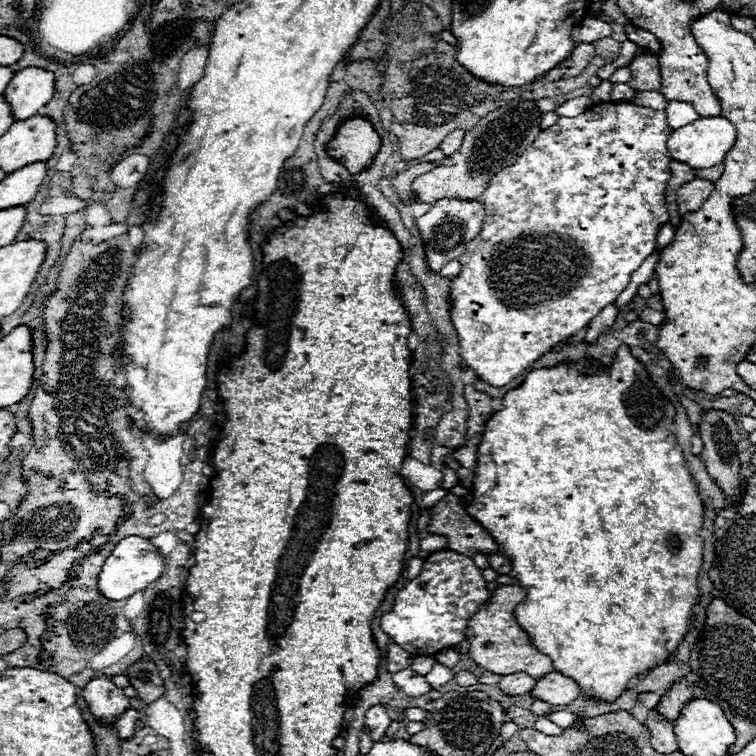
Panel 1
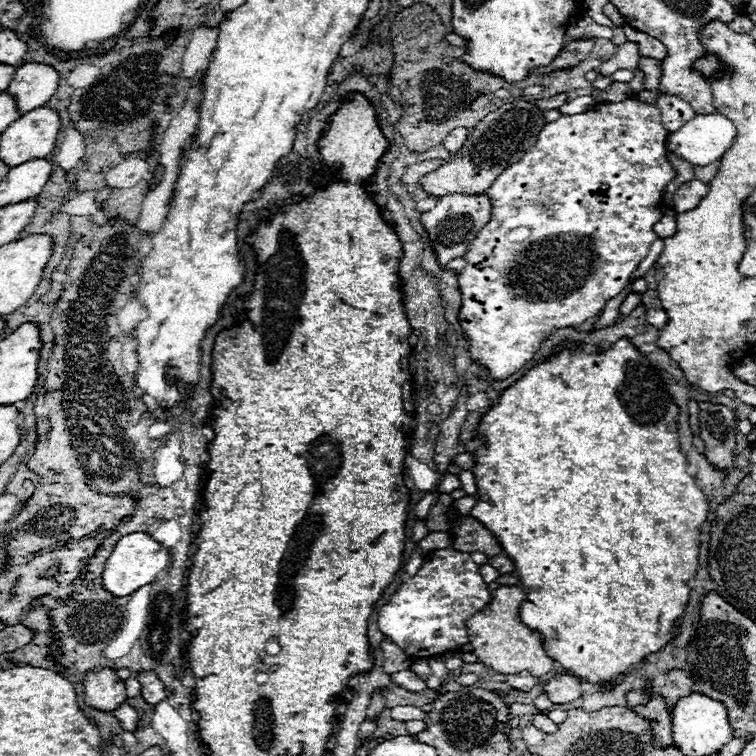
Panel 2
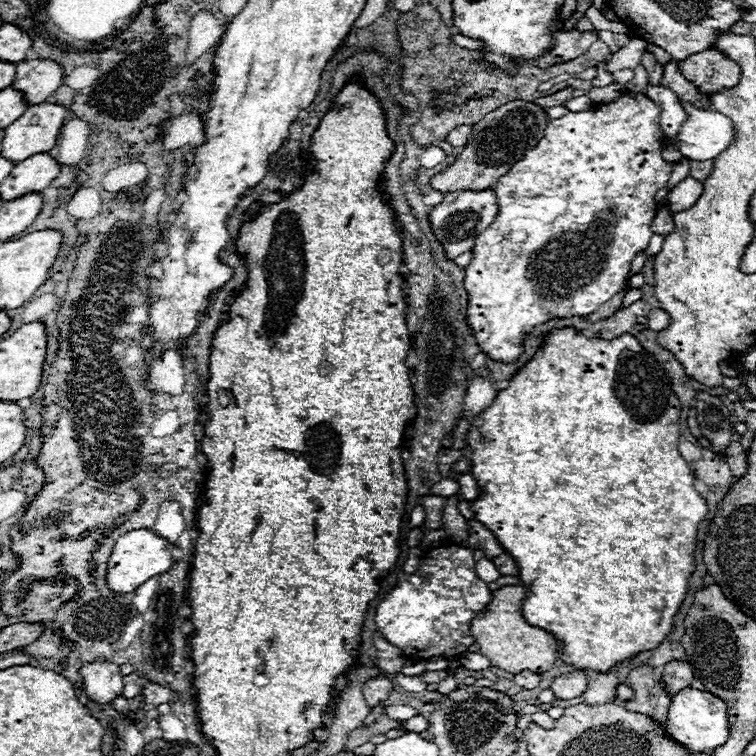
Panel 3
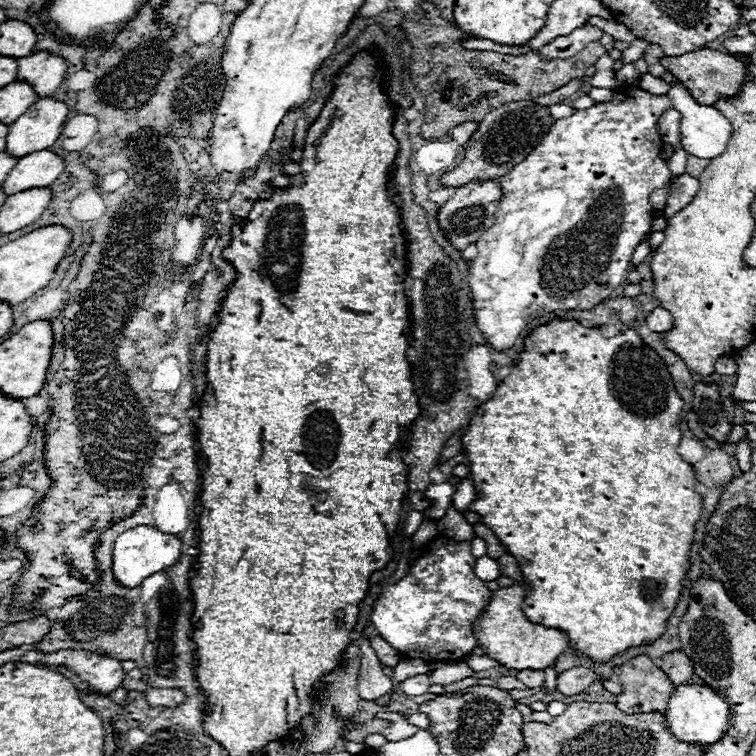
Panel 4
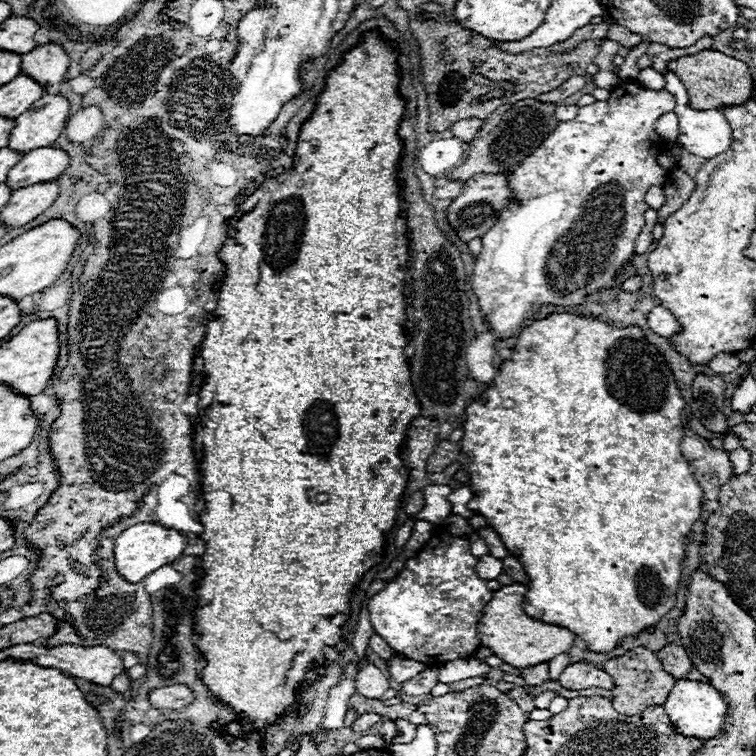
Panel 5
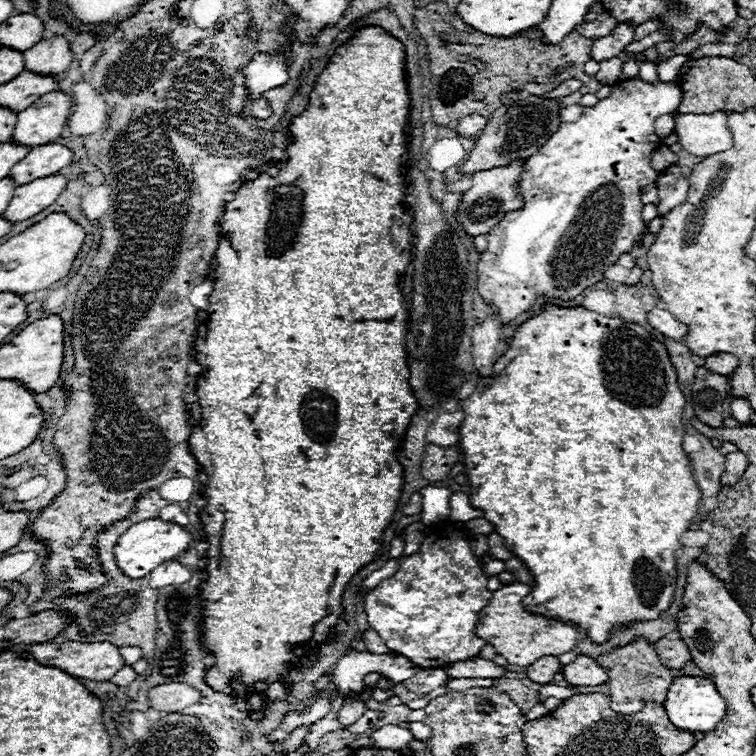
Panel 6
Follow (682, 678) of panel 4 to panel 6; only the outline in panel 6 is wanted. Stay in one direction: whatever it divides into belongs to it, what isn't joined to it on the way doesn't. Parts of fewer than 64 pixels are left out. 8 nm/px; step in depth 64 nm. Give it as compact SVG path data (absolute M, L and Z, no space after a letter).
M680 638L660 640L658 644L654 644L654 650L658 652L658 658L662 660L662 664L666 668L670 668L670 670L672 668L674 670L680 670L690 660L690 652L688 652L686 644Z

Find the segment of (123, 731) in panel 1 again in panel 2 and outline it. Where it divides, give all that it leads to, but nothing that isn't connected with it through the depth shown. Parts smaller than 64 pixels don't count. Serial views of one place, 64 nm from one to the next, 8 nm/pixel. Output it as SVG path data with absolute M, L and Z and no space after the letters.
M122 704L122 708L118 708L118 710L114 712L114 716L120 720L120 724L122 724L122 728L124 728L126 732L134 732L134 728L138 726L138 720L140 720L138 710L132 708L130 704Z

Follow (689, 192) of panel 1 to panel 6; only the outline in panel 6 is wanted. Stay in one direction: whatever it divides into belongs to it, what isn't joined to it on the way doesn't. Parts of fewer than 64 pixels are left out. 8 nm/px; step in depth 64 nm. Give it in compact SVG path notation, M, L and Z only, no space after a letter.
M676 164L668 166L662 172L662 176L658 176L656 186L658 186L658 198L660 198L660 204L658 204L658 214L660 216L666 216L672 208L680 206L688 198L690 184L684 178L680 166L676 166Z

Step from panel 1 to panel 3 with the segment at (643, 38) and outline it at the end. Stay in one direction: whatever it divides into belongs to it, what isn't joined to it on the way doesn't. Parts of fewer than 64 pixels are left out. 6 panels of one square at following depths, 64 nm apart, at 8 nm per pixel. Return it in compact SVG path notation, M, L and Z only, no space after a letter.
M646 42L646 50L648 50L660 64L670 62L670 54L668 54L664 48L658 48L654 42Z

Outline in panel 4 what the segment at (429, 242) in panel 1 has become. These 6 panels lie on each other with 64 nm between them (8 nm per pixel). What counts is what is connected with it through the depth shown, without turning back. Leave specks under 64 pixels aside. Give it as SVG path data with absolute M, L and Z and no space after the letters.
M492 180L474 182L474 184L462 186L462 188L456 188L454 196L450 196L450 200L444 202L438 210L438 226L456 250L464 250L472 242L476 242L478 236L482 236L482 232L486 232L494 224L492 216L496 214L500 200L502 200L500 186L498 186L498 182L492 182Z

